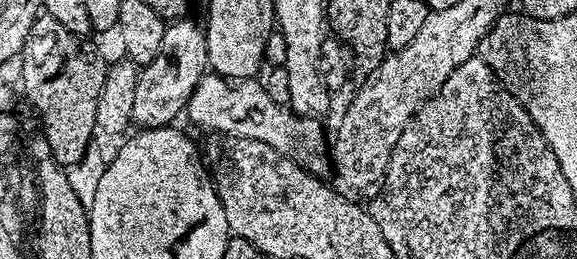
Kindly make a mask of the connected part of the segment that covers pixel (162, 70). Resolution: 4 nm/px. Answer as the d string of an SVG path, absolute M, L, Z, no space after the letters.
M180 17L168 22L163 28L161 49L157 49L157 57L146 63L135 80L132 124L140 123L138 126L143 129L174 124L174 119L184 114L187 101L204 76L207 66L207 37L204 28L200 24L198 27L191 17Z

